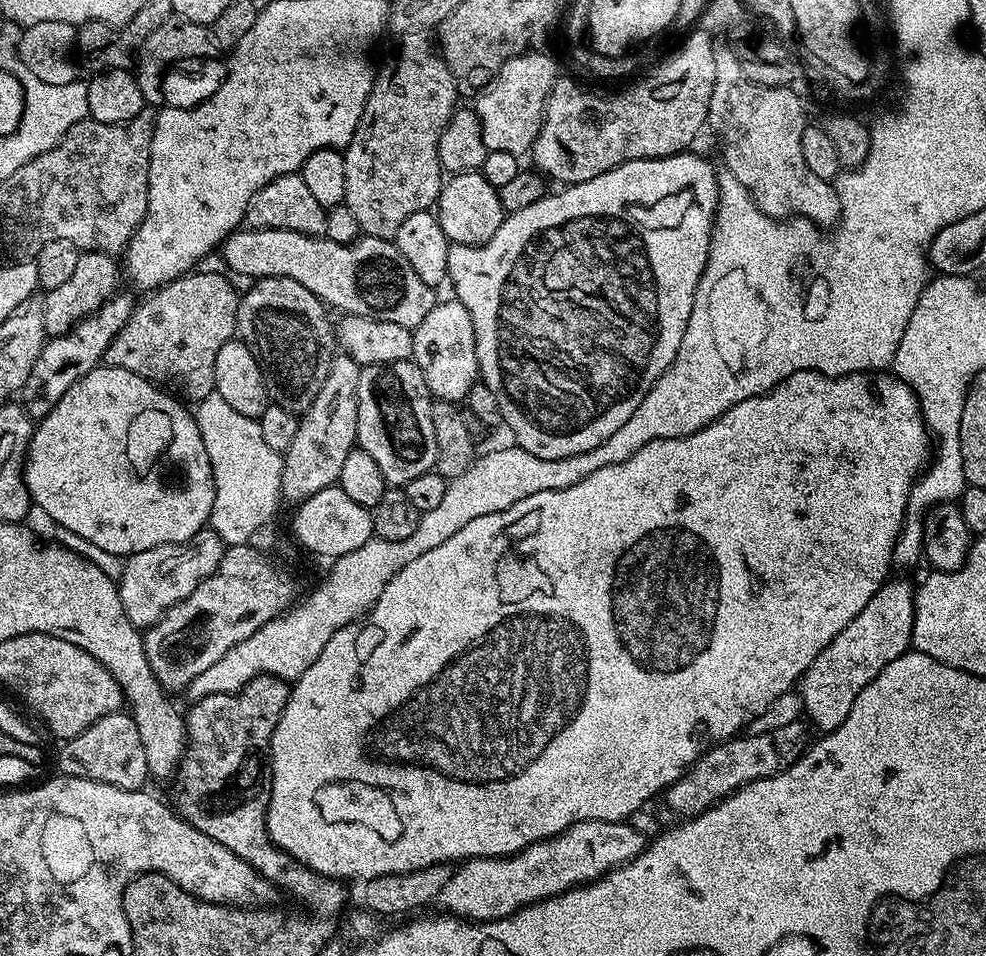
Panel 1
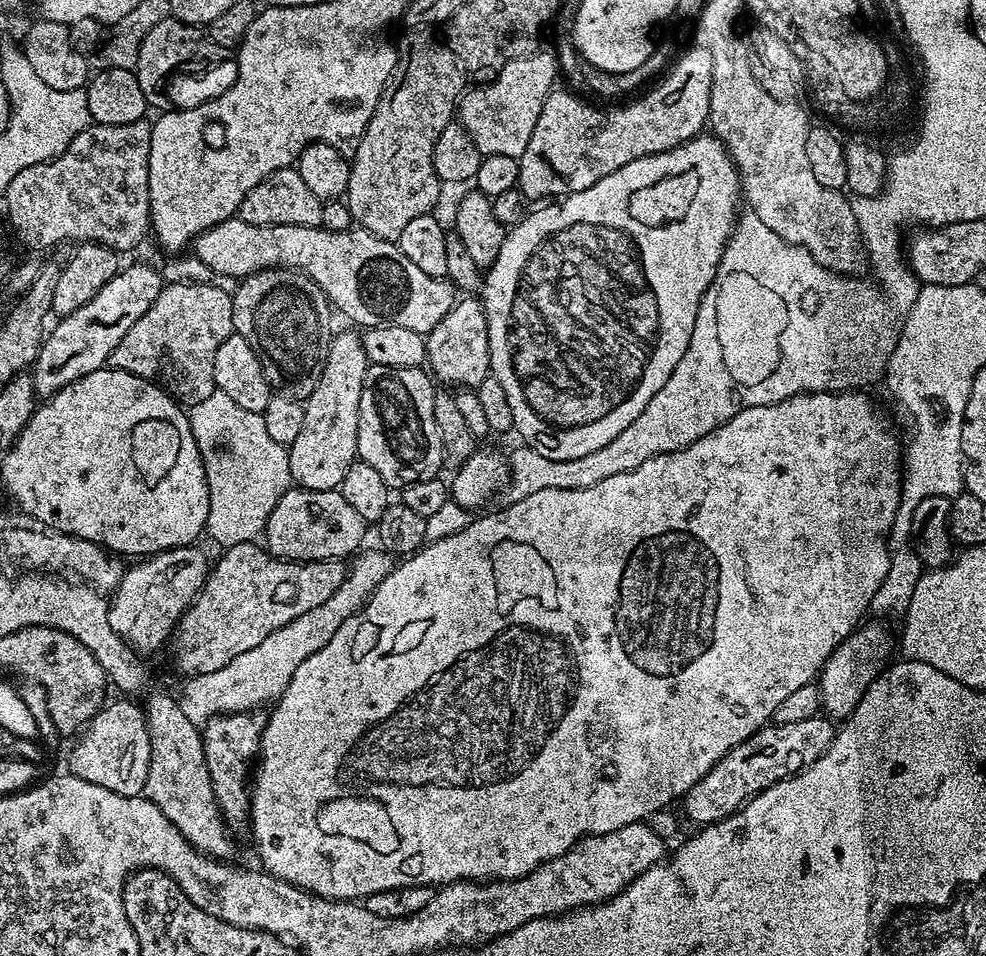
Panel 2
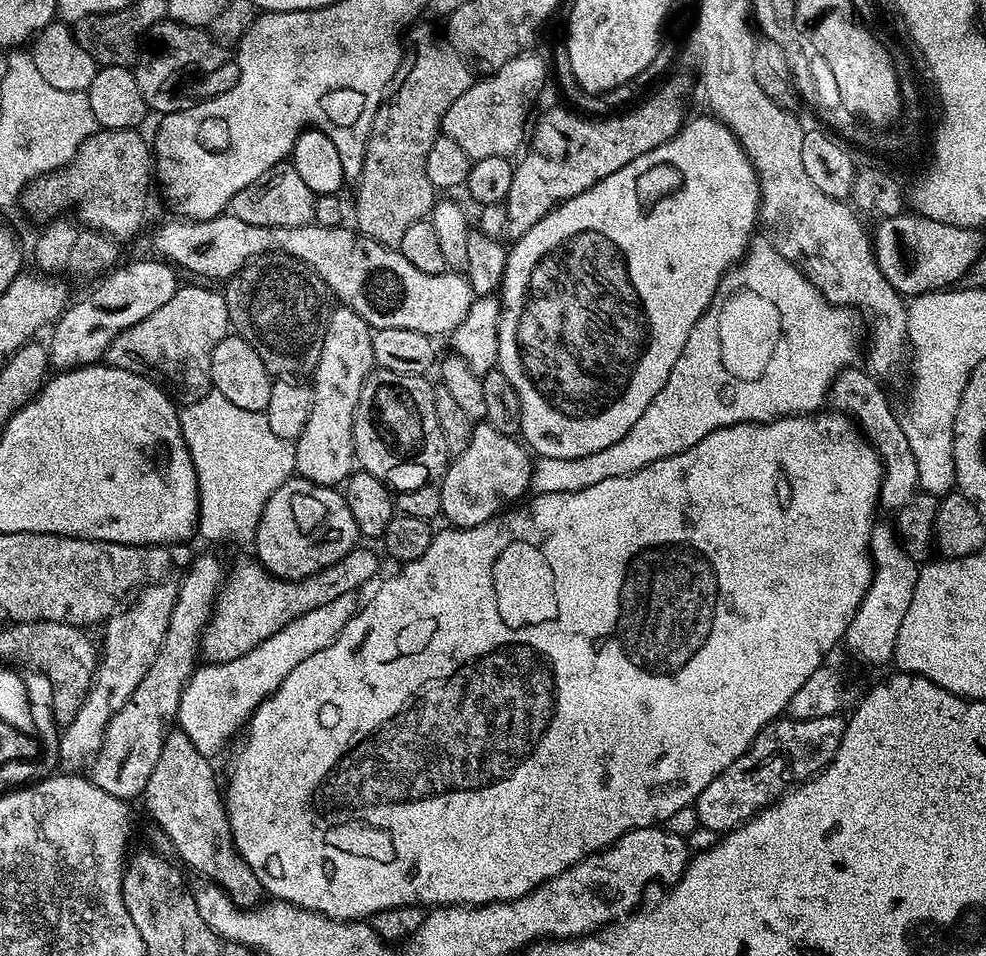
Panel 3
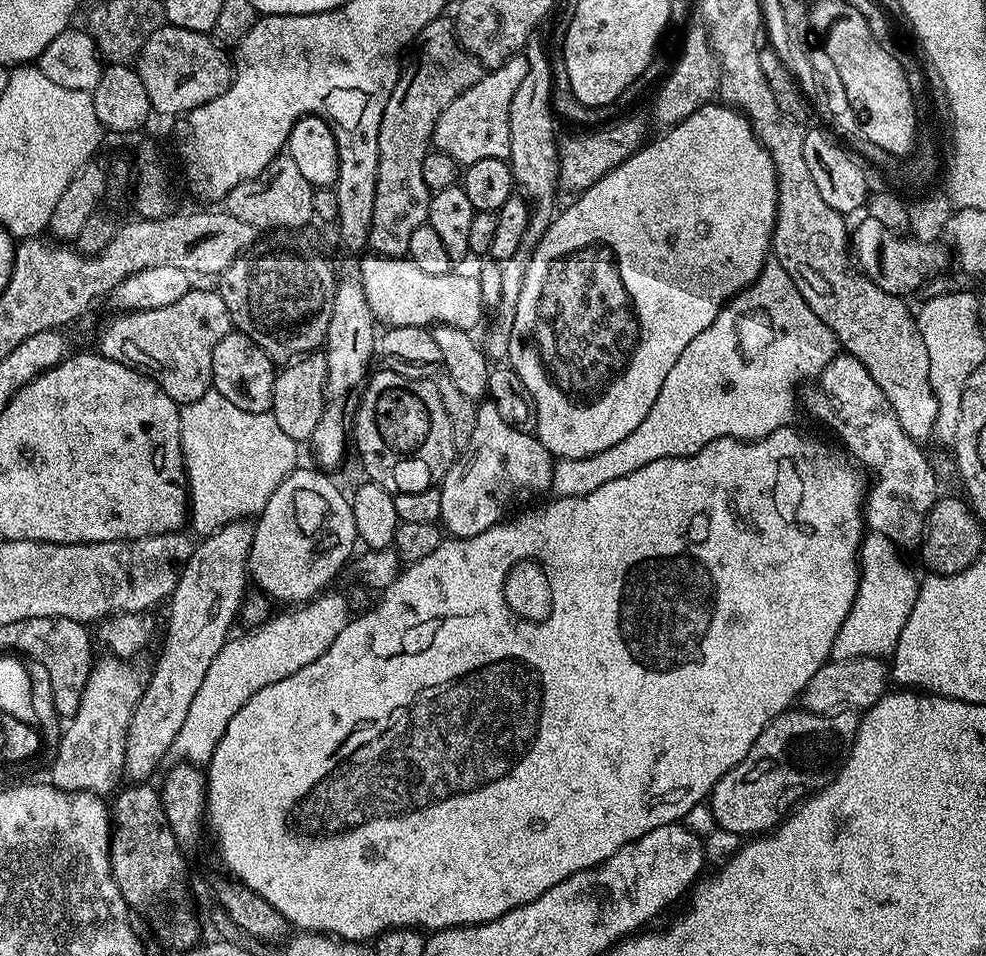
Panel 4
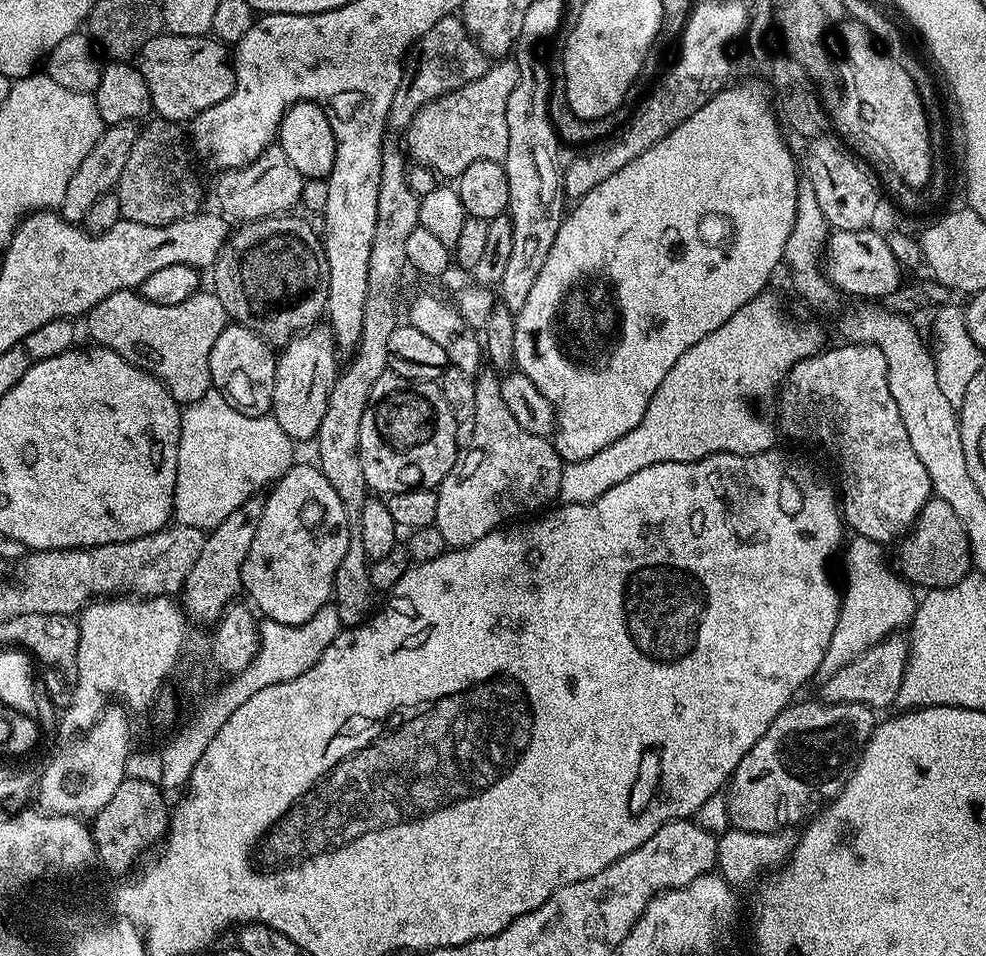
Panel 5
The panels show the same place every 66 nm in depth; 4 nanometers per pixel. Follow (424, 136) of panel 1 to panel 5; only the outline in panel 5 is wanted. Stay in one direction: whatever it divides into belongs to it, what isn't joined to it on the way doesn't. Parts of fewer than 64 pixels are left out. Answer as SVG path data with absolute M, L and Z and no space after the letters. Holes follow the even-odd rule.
M453 14L446 18L438 18L438 22L434 22L434 26L430 26L430 30L426 30L426 34L422 34L422 38L414 45L414 55L407 61L404 77L394 94L392 109L388 111L388 124L391 127L400 128L400 130L407 129L415 116L431 100L438 99L445 92L453 92L456 88L466 86L471 80L482 78L488 73L489 67L490 57L476 45L459 15ZM385 151L382 158L382 178L378 186L378 222L374 226L374 246L370 248L370 278L368 279L368 293L366 294L366 310L362 318L364 329L362 338L357 345L355 352L351 355L352 362L337 375L334 386L330 390L330 398L326 406L326 414L322 418L322 426L316 431L314 445L316 452L320 455L318 467L320 473L334 486L334 491L338 493L338 498L342 502L348 513L359 513L360 507L365 500L369 499L370 489L366 478L362 474L362 462L360 461L360 431L362 430L362 414L366 414L366 406L370 402L370 390L374 390L374 382L382 378L382 374L388 371L388 346L390 334L394 334L398 323L396 317L396 286L403 278L404 272L408 268L406 258L406 241L409 235L419 225L418 206L420 197L416 196L414 190L408 184L409 165L404 165L406 156L403 151Z

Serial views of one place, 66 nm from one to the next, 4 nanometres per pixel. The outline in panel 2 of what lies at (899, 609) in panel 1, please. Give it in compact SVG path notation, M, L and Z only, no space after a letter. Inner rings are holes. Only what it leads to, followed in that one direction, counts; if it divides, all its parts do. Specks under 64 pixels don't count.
M864 622L857 627L855 632L851 632L839 646L830 654L830 658L820 669L818 677L818 687L820 689L821 709L833 721L842 722L858 706L862 694L874 682L874 678L885 671L888 655L894 652L894 640L888 637L888 632L880 624L868 624Z

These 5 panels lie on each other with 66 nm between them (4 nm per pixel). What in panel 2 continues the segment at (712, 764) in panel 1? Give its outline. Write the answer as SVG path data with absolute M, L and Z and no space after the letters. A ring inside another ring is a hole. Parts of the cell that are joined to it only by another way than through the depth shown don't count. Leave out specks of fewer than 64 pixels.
M817 714L802 722L769 723L760 728L746 742L734 746L682 798L684 812L696 826L713 824L730 813L743 808L748 801L770 785L793 776L805 764L814 762L830 746L836 736L837 725Z

